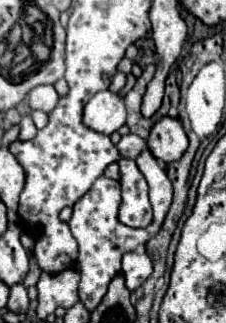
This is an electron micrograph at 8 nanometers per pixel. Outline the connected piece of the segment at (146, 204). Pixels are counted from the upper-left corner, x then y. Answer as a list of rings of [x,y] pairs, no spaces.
[[[122,159],[122,207],[120,219],[130,227],[146,227],[152,219],[148,185],[132,159]]]

